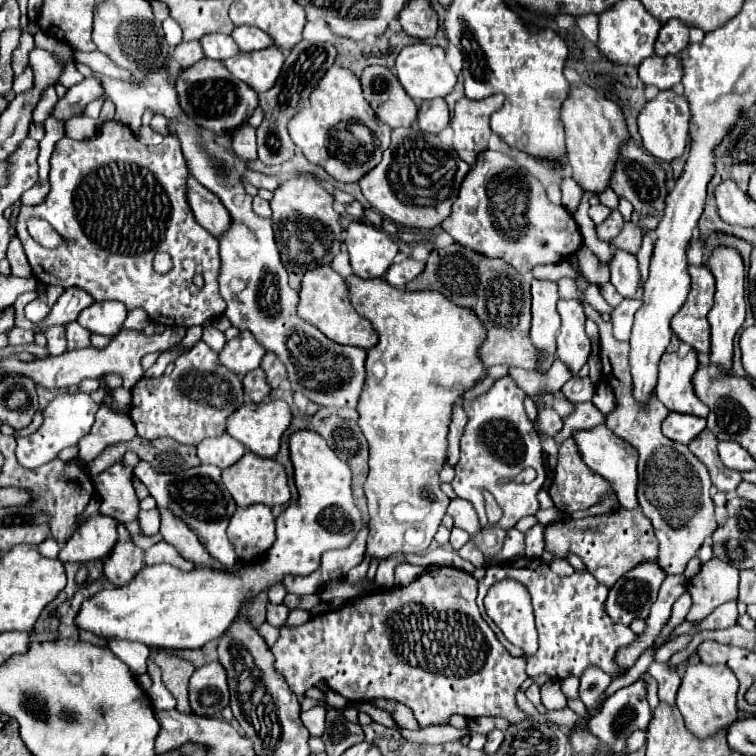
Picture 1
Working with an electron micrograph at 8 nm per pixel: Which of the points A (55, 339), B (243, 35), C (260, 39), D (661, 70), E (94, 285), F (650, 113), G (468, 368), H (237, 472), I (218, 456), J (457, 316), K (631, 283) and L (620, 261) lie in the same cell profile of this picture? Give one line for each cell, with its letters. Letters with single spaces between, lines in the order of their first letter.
A
B C
D
E
F
G J
H
I
K L

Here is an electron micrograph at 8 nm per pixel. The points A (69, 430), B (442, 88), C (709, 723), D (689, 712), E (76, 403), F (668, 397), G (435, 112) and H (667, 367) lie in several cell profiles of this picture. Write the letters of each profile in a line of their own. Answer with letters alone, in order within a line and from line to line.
A E
B
C D
F H
G

